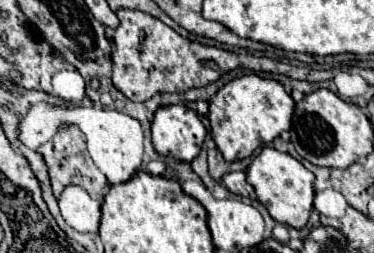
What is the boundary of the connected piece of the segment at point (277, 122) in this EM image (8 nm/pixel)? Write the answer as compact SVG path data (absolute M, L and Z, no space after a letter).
M241 75L221 87L209 101L211 135L227 161L245 159L265 143L271 143L283 131L289 131L293 111L295 101L279 81L259 75Z

